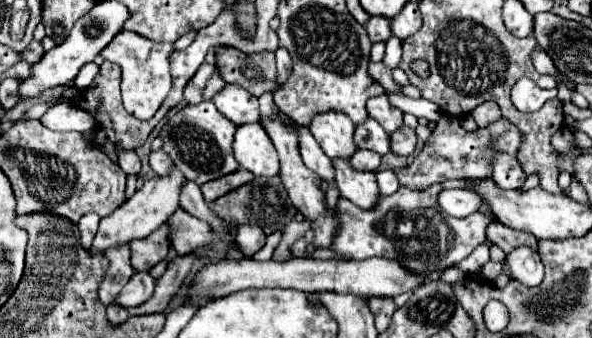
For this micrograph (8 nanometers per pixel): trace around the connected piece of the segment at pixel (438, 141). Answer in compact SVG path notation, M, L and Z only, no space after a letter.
M442 116L438 120L436 128L432 130L430 138L424 142L422 150L414 158L414 162L408 168L394 168L394 174L398 176L402 186L408 188L428 188L442 178L490 178L492 174L492 158L496 154L508 154L516 156L516 150L520 150L522 134L512 126L506 118L498 118L496 122L488 124L486 128L478 130L466 130L458 118Z

